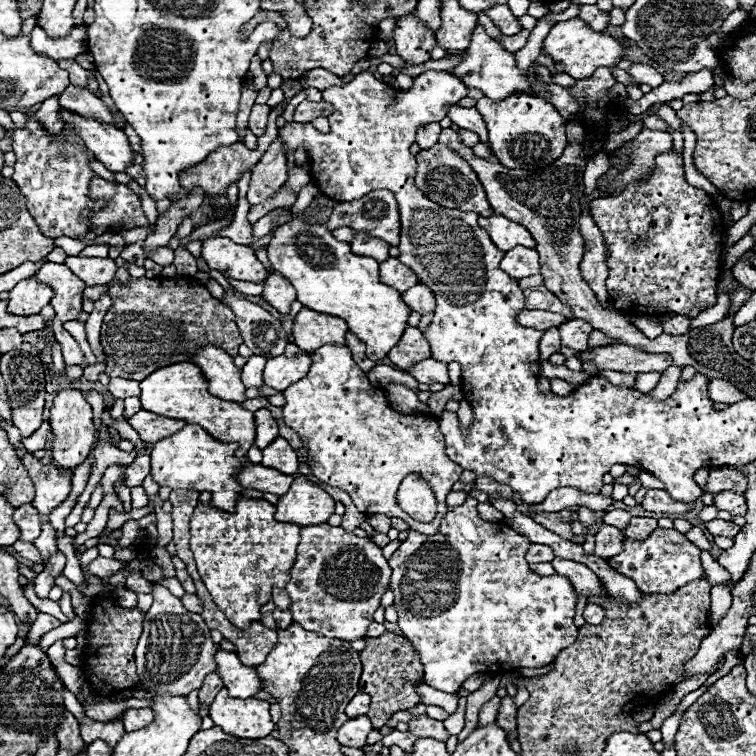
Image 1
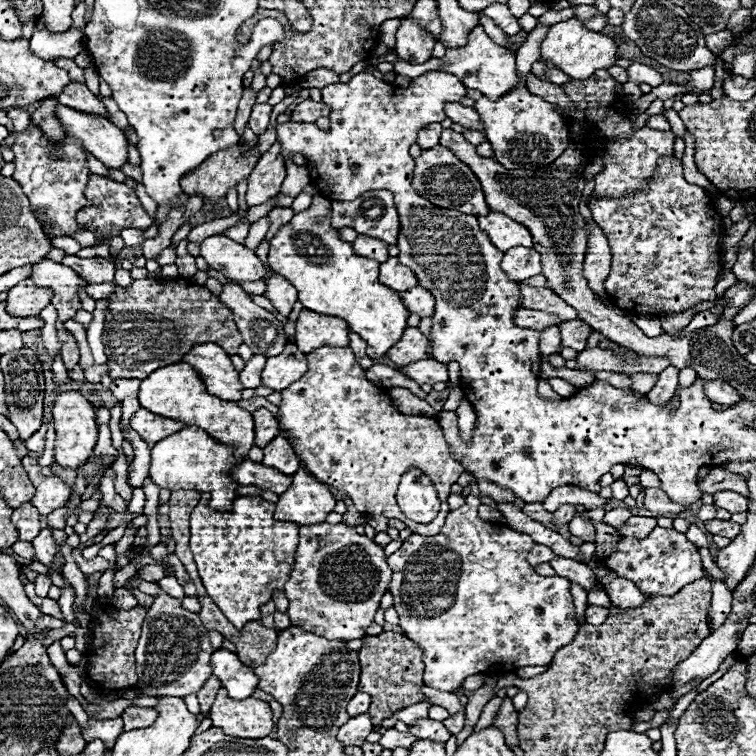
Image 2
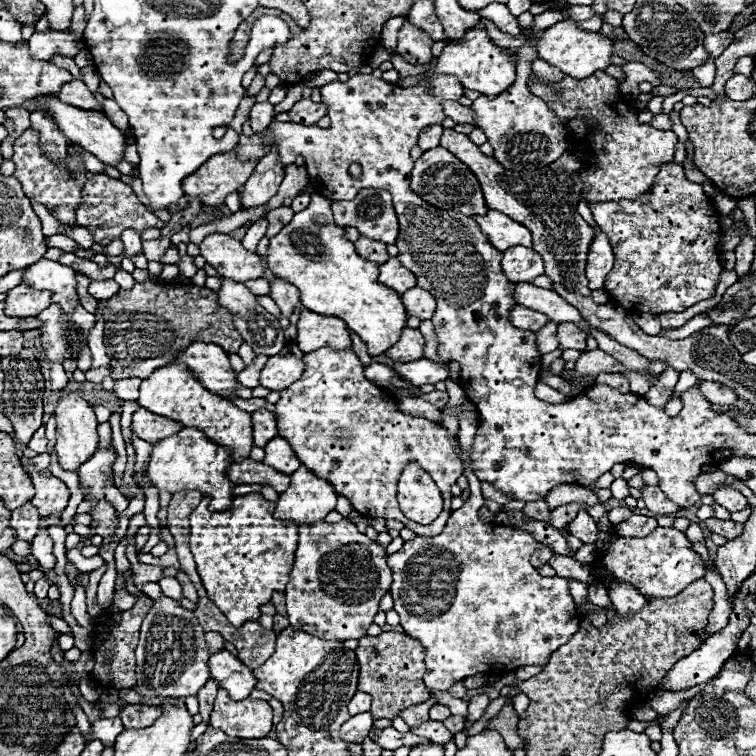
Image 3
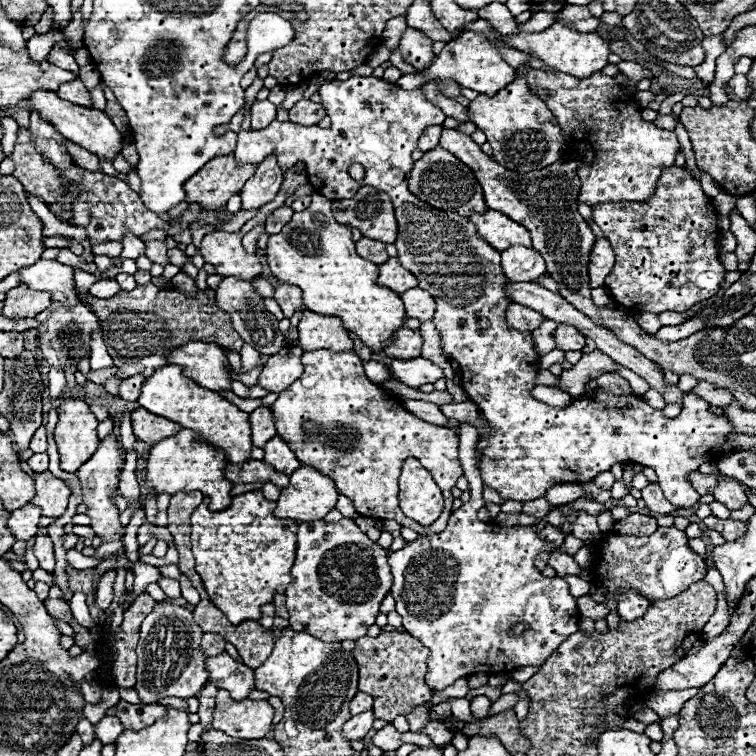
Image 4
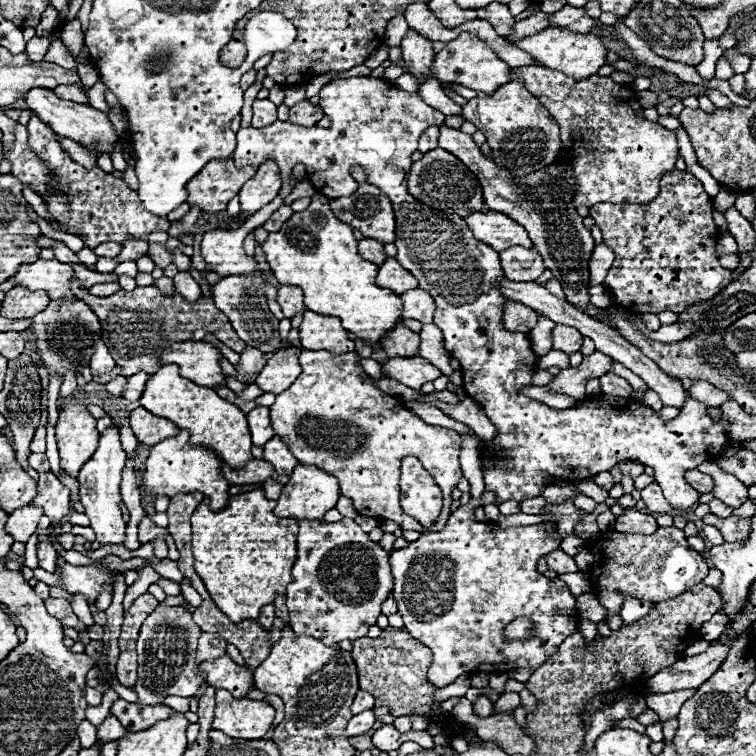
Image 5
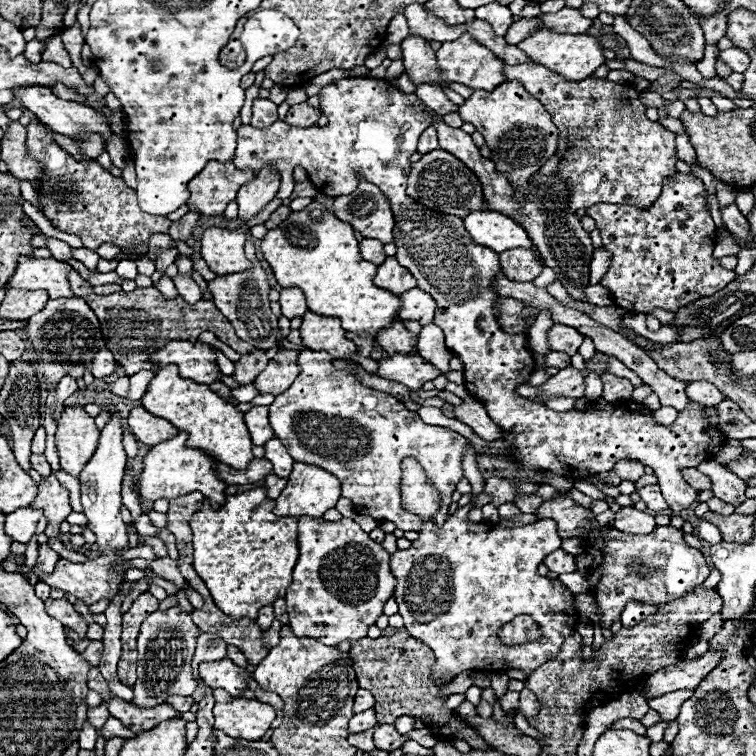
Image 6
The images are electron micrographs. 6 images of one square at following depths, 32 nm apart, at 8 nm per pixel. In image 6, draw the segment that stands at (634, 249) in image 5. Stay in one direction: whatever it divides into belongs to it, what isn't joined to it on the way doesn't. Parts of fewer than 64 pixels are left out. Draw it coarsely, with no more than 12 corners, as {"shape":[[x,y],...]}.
{"shape":[[702,180],[652,208],[594,204],[600,280],[630,312],[678,310],[738,278],[714,258]]}

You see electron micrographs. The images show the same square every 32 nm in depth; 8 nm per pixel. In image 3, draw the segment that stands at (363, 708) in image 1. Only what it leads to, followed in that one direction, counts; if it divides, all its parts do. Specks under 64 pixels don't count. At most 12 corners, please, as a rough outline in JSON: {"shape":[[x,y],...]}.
{"shape":[[364,692],[356,696],[348,704],[352,716],[360,712],[368,712],[372,704],[372,696]]}

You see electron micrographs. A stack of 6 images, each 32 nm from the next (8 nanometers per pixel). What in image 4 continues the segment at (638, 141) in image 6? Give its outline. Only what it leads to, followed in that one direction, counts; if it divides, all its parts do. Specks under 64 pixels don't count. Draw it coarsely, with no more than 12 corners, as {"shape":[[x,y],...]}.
{"shape":[[526,70],[580,164],[578,204],[644,202],[678,154],[634,94]]}

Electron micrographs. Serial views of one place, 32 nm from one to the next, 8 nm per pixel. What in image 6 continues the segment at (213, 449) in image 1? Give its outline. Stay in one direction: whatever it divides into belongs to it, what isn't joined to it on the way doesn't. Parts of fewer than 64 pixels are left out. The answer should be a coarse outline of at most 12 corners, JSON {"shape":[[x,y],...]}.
{"shape":[[186,434],[156,444],[136,482],[140,500],[202,492],[212,508],[226,484]]}

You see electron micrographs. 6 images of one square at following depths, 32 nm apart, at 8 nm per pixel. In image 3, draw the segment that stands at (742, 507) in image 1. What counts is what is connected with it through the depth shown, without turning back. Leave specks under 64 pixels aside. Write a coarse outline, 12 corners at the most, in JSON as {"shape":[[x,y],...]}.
{"shape":[[722,486],[712,496],[730,512],[748,506],[746,496],[732,486]]}

